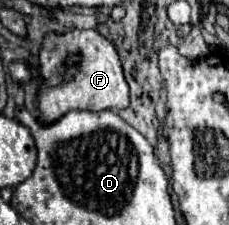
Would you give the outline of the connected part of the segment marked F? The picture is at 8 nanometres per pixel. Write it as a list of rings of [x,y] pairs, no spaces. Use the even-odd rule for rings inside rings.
[[[73,29],[65,35],[49,33],[45,37],[43,49],[39,53],[39,121],[55,123],[67,111],[103,111],[103,109],[125,109],[129,107],[129,87],[123,77],[121,59],[111,41],[101,37],[97,31],[79,31]],[[69,53],[79,53],[79,69],[71,81],[65,81],[63,75],[55,77],[55,73],[65,73],[65,57]]]

